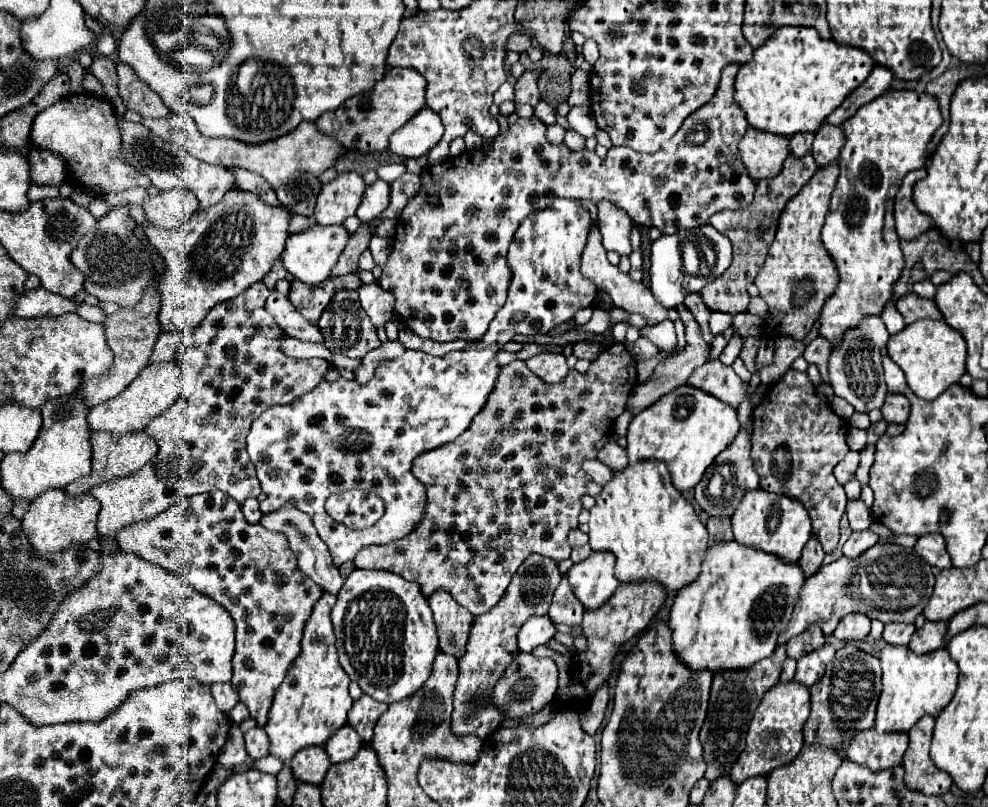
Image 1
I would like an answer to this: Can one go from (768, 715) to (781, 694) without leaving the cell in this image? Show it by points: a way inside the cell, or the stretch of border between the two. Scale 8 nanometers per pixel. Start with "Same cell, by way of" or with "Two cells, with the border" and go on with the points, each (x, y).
Same cell, by way of (779, 707)

